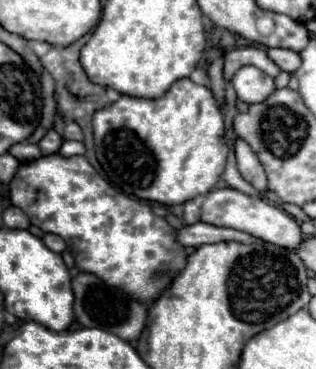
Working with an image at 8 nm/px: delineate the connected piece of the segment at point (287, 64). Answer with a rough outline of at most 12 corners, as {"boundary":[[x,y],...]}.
{"boundary":[[272,48],[270,58],[290,74],[300,66],[300,54]]}

